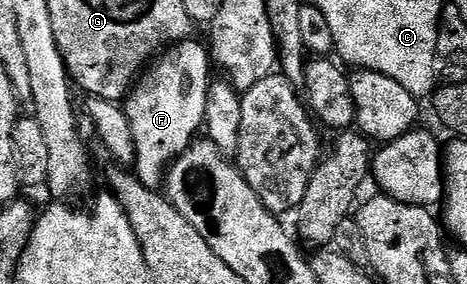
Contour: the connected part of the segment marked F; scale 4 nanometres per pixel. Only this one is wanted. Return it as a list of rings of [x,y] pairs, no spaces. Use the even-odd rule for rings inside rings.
[[[189,38],[169,47],[137,79],[125,103],[124,109],[131,124],[132,140],[140,148],[132,170],[145,186],[161,187],[166,171],[170,169],[174,159],[183,154],[186,147],[195,141],[196,135],[203,129],[206,94],[209,92],[212,75],[202,70],[202,66],[210,66],[212,58],[204,44],[203,47],[194,41]],[[169,77],[184,80],[194,78],[194,82],[188,83],[183,90],[173,90],[172,87],[166,86],[170,82]]]

